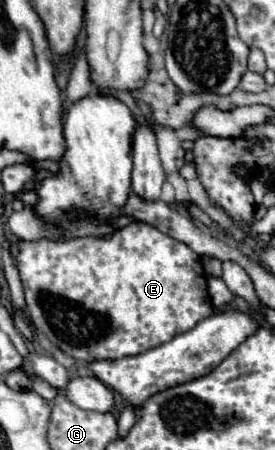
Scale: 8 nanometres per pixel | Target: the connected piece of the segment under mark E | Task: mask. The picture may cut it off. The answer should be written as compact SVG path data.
M131 221L127 227L117 229L113 235L109 237L75 237L75 239L39 239L39 241L19 241L17 245L17 269L19 269L19 277L23 283L23 291L25 291L25 303L27 303L27 311L29 311L29 319L35 327L35 331L41 331L57 349L61 349L63 353L67 353L69 357L73 357L75 361L81 363L91 363L91 361L99 361L99 359L121 359L121 357L129 357L129 355L139 355L145 353L161 343L171 341L175 335L191 331L201 319L215 315L215 307L209 299L207 293L207 277L201 265L201 257L189 249L185 243L157 231L155 227L141 223L141 221Z

